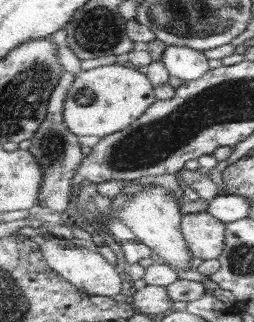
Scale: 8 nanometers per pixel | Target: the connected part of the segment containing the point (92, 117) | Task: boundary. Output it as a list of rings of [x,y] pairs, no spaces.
[[[116,64],[104,65],[82,70],[75,76],[63,116],[72,133],[105,138],[131,126],[158,100],[155,85],[152,85],[145,71]]]

